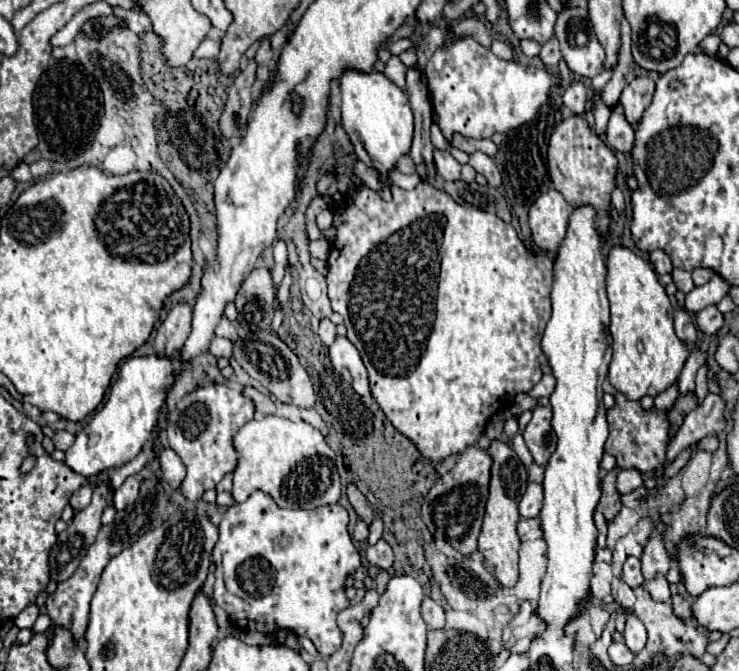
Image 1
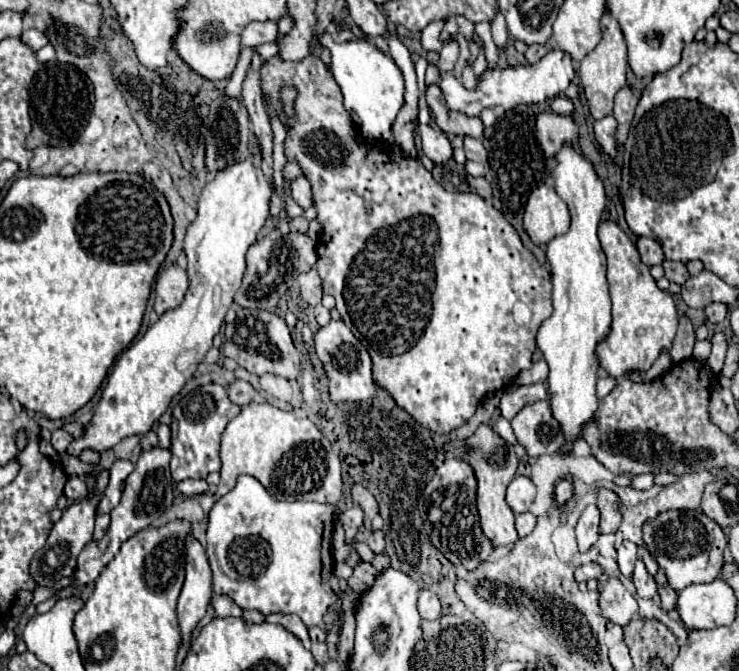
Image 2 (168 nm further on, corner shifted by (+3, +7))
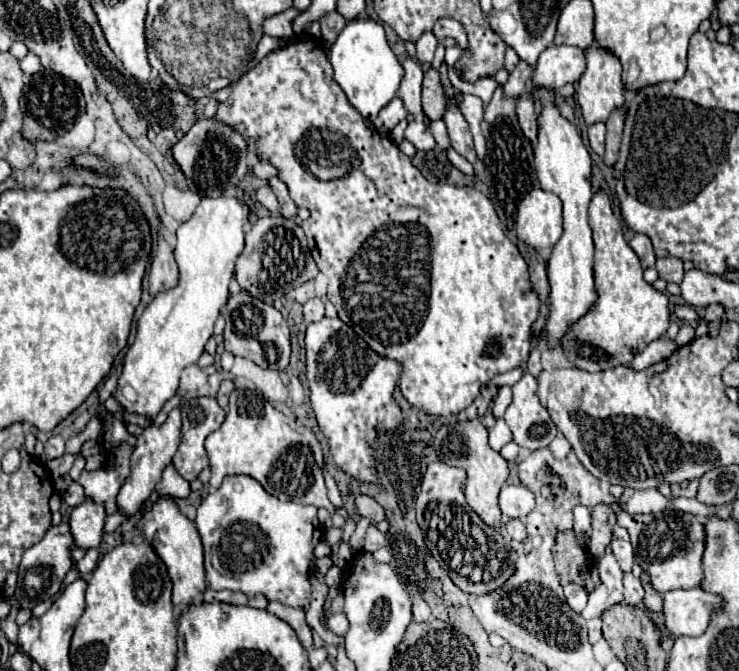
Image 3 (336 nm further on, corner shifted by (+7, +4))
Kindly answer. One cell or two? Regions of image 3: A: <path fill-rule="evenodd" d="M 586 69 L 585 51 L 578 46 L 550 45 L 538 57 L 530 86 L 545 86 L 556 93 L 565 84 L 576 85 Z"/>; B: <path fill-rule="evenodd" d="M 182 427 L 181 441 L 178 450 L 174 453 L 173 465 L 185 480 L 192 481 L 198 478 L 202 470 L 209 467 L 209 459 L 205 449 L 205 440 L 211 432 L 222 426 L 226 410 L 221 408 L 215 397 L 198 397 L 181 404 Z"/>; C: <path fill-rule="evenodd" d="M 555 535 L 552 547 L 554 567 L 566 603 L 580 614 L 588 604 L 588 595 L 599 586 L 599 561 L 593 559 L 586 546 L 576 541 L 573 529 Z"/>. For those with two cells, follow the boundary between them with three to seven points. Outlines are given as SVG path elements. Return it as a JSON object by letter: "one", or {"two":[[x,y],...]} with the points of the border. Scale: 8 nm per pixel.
{"A":"one","B":"one","C":{"two":[[562,587],[569,581],[573,581],[588,594]]}}

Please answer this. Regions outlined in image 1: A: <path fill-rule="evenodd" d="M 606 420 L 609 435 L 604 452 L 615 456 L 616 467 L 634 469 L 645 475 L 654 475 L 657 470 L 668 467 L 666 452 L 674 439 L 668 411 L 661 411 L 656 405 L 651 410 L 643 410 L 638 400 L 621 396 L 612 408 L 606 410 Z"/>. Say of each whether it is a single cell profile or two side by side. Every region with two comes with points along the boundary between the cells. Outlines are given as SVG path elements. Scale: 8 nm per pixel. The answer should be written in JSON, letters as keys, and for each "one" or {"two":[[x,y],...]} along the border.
{"A":"one"}

